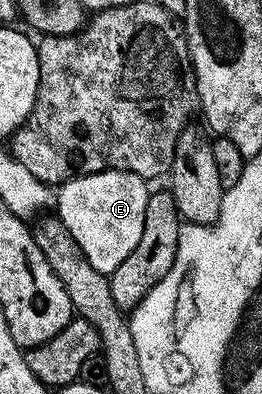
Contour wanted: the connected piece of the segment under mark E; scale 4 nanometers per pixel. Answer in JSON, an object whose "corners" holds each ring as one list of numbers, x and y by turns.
{"corners":[[111,169,78,176,60,185,55,196,55,212,93,268,109,276,129,258,141,238,150,193,150,185,143,177]]}

